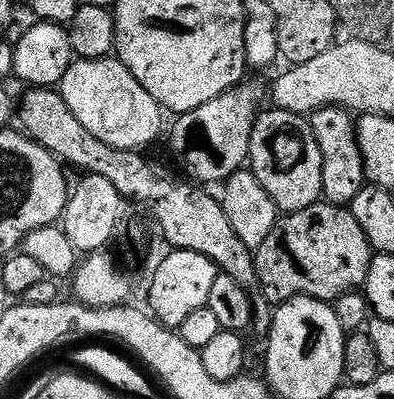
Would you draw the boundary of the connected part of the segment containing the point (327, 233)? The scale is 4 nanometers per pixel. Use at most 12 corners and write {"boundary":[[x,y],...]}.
{"boundary":[[349,207],[282,214],[255,248],[260,294],[332,304],[374,257]]}

